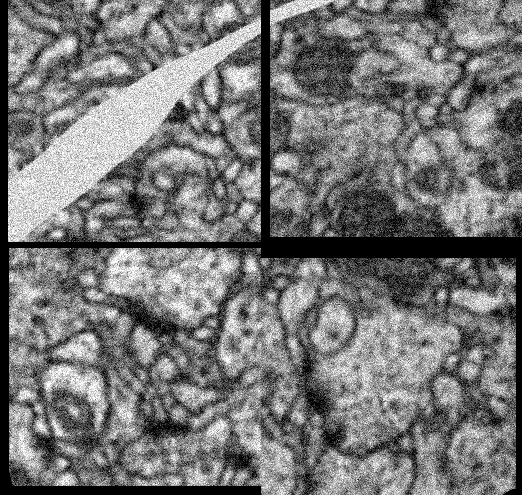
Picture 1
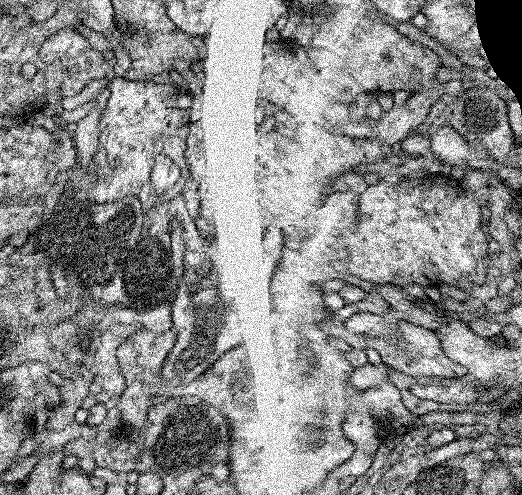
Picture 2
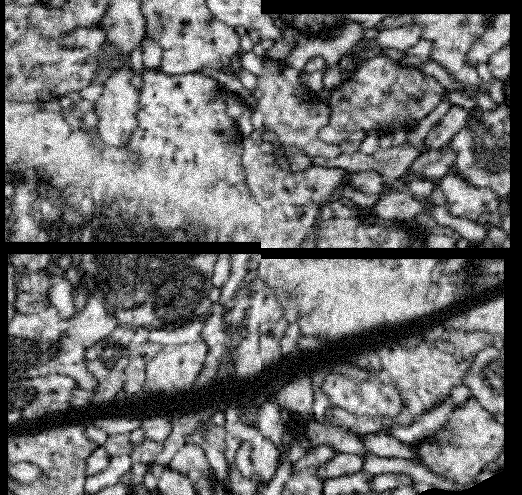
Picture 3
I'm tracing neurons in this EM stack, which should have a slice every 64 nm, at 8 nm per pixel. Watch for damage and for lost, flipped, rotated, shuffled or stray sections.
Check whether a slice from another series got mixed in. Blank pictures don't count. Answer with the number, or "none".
none

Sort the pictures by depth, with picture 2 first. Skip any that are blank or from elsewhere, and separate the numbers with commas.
2, 3, 1

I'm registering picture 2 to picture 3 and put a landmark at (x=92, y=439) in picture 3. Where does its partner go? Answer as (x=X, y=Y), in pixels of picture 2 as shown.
(x=94, y=490)

